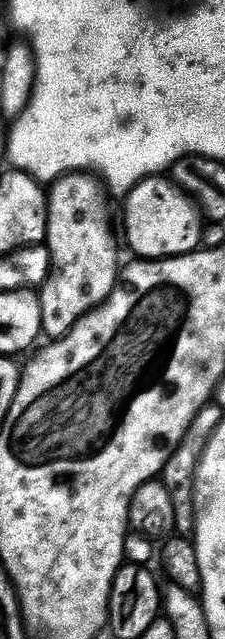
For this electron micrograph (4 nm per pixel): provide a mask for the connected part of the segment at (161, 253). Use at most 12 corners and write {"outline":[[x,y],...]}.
{"outline":[[152,176],[124,198],[136,259],[200,249],[203,222],[170,179]]}

